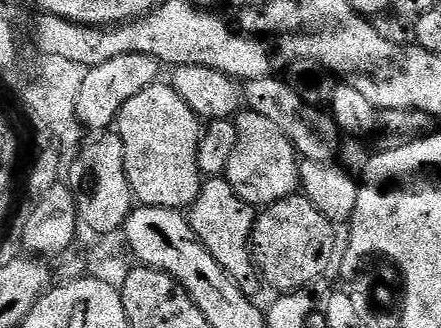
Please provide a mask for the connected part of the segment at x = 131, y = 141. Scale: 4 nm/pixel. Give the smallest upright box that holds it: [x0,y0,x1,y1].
[116,84,204,211]

